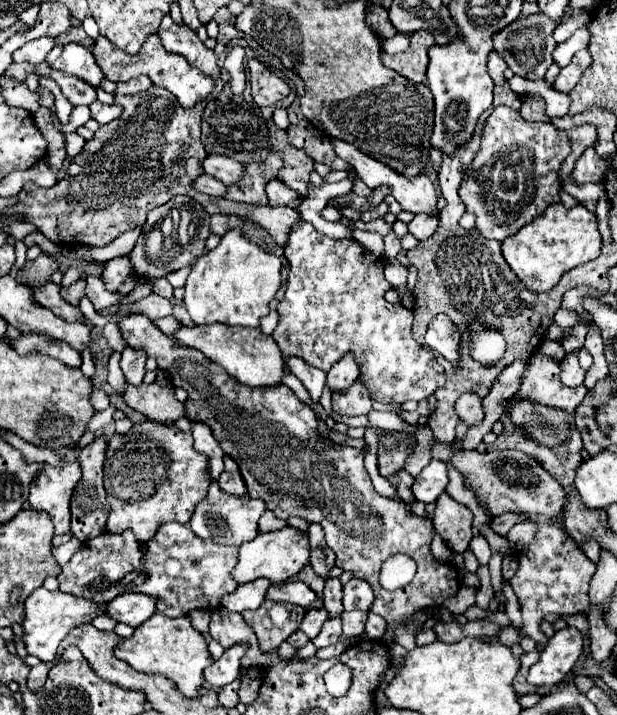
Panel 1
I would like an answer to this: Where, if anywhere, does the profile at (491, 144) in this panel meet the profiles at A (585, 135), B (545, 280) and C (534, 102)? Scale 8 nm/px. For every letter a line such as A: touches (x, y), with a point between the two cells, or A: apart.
A: touches (565, 158)
B: touches (531, 220)
C: touches (531, 121)

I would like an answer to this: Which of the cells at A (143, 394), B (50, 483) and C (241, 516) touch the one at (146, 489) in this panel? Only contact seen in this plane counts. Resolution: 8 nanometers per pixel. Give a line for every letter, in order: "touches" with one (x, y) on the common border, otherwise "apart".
A: touches (159, 422)
B: apart
C: touches (199, 502)

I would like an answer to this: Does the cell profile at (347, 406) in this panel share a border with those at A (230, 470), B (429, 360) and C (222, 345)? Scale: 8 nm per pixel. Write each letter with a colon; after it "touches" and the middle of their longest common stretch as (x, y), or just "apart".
A: apart
B: touches (367, 389)
C: apart

